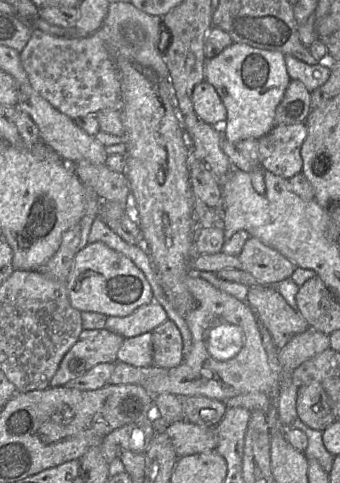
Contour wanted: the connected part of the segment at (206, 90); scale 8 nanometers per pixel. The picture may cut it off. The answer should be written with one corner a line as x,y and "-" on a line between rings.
206,81
197,84
192,92
193,109
205,123
219,130
227,117
227,110
215,88

